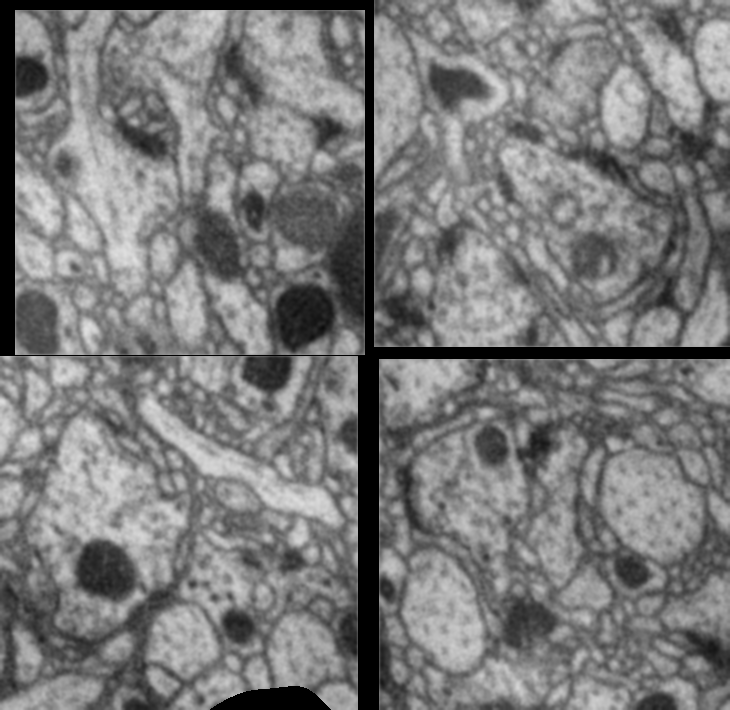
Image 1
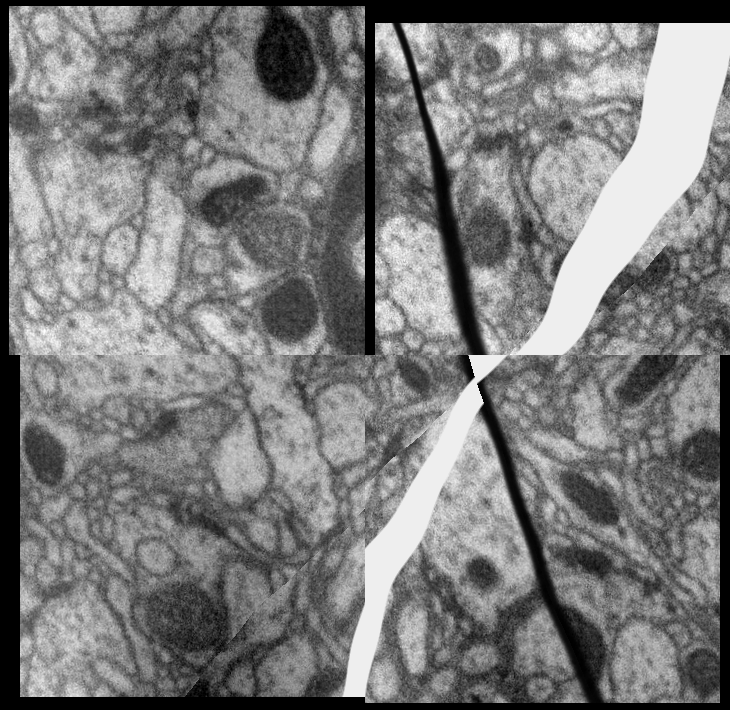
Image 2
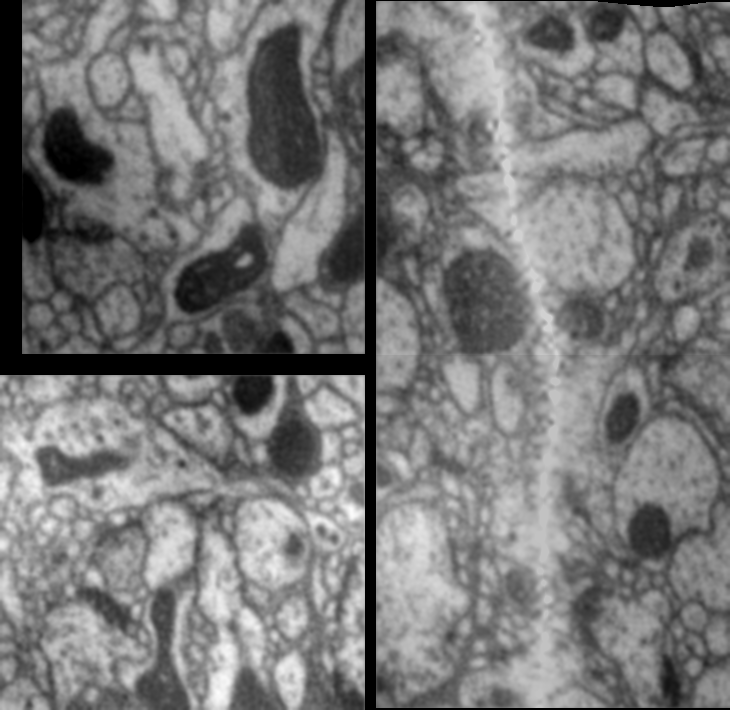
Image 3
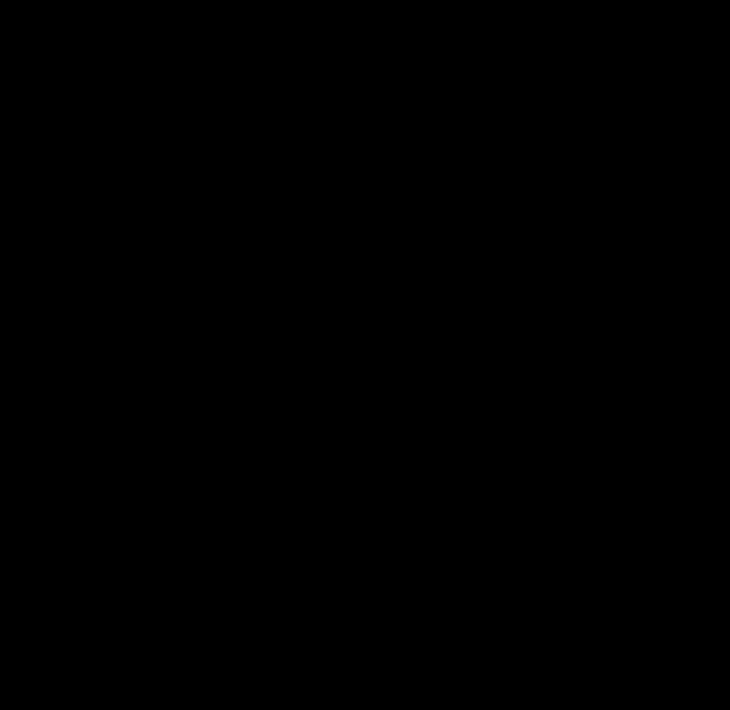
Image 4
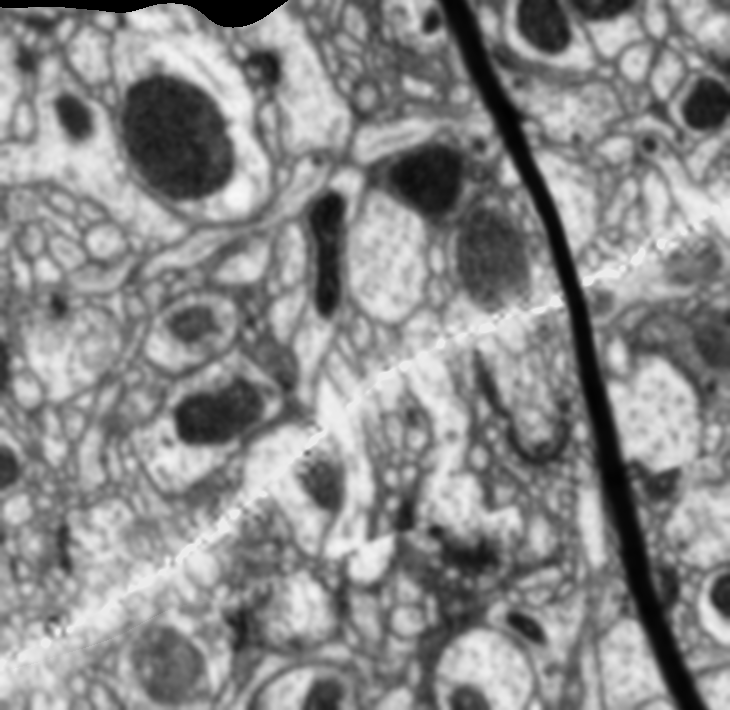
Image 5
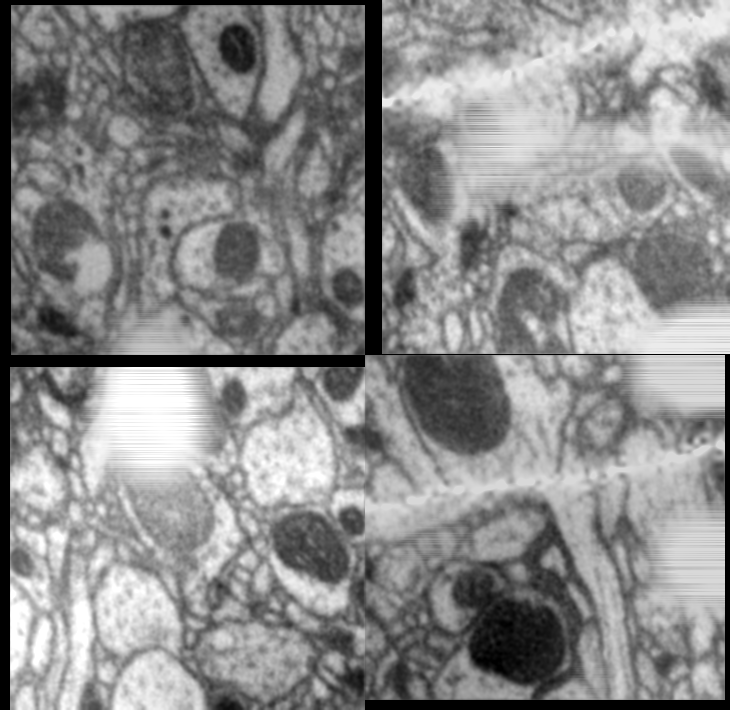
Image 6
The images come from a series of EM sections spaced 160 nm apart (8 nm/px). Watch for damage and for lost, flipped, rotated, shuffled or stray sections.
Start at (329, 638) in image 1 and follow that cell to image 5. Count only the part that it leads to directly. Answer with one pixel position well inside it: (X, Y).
(640, 663)

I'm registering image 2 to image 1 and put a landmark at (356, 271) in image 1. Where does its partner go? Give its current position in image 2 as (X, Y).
(341, 283)

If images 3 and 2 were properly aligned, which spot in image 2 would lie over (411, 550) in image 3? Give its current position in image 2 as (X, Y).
(478, 437)

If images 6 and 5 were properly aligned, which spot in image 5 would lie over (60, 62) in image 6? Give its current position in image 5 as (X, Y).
(111, 512)

